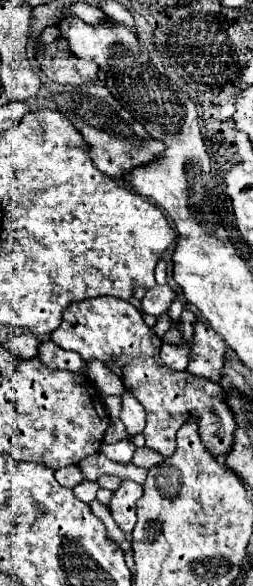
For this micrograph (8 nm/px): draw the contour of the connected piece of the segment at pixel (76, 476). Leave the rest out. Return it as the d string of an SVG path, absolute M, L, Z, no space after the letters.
M65 466L65 468L55 470L55 478L65 488L75 488L77 484L81 484L85 480L83 472L77 466Z

